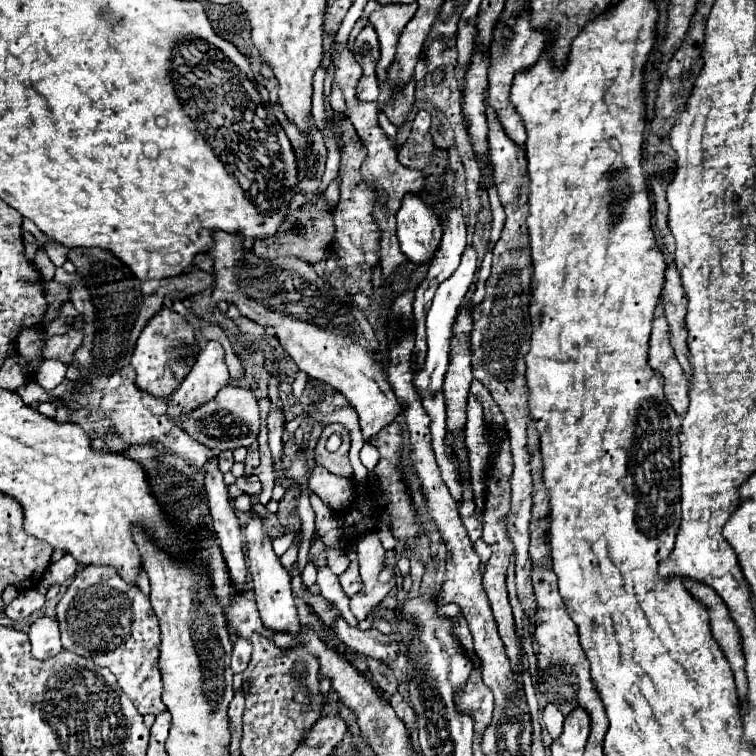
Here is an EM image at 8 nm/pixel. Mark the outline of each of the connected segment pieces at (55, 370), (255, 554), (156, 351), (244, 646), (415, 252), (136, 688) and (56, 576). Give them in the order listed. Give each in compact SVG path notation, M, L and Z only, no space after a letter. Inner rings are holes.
M42 360L40 362L40 368L38 368L38 372L34 375L34 380L44 389L44 390L52 390L52 388L56 388L62 380L64 380L64 376L66 376L66 364L62 364L62 362L52 362L52 360Z
M254 508L250 510L250 520L244 526L244 534L246 534L246 540L248 540L250 576L252 576L252 582L254 582L256 606L258 606L262 622L266 624L266 628L270 628L274 632L282 632L282 630L296 632L300 628L300 622L298 622L298 614L296 614L296 606L294 606L294 596L292 596L292 586L290 586L290 574L282 566L280 558L274 554L274 550L272 550L272 538L266 534L264 520L254 512Z
M162 306L142 328L132 352L132 366L136 370L138 388L160 398L170 396L174 388L178 388L178 380L186 376L186 368L190 368L194 362L194 352L198 352L194 326L186 316L180 316L172 308Z
M238 640L232 650L232 672L244 672L250 662L250 642Z
M406 194L396 212L396 222L402 254L414 264L432 260L442 238L442 224L426 202L426 194Z
M86 566L82 568L66 588L64 596L60 598L56 606L60 634L62 634L62 646L70 652L76 652L80 656L86 656L94 660L98 666L110 668L110 672L116 676L120 688L128 692L130 700L134 702L136 710L140 714L158 714L166 710L162 704L162 674L158 668L158 654L160 654L160 626L158 616L154 614L150 600L138 590L134 584L124 584L124 580L114 572L114 568L94 568Z
M64 554L58 562L54 562L54 564L48 566L48 570L42 576L42 584L46 588L50 588L54 584L64 584L76 572L76 568L78 568L76 560L70 554Z

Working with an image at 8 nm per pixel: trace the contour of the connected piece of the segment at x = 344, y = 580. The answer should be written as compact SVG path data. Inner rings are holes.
M354 560L352 566L348 566L348 570L340 576L340 584L342 590L346 592L346 596L354 596L358 592L358 584L360 584L360 574L358 574L358 562Z

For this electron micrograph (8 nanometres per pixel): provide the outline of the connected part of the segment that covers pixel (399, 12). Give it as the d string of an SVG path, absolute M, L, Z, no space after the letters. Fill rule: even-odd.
M412 2L412 4L384 4L384 6L376 8L368 18L368 22L376 28L378 40L380 40L382 56L380 56L380 62L376 68L380 82L386 80L386 68L394 60L398 36L400 36L402 28L410 22L414 12L416 12L416 2Z

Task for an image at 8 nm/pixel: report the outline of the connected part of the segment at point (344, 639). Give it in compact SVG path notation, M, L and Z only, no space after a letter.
M338 616L334 620L332 632L344 644L344 648L348 648L352 652L360 652L360 654L376 658L376 660L394 660L396 658L396 652L398 652L396 640L378 630L360 630L356 626L350 626L342 616Z

